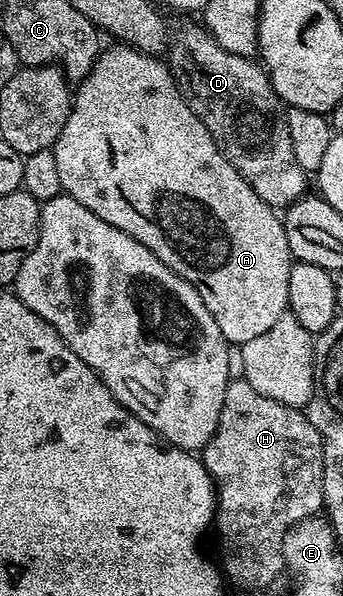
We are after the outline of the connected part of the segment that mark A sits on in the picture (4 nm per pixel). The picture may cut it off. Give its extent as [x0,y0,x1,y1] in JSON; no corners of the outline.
[53,42,293,346]

